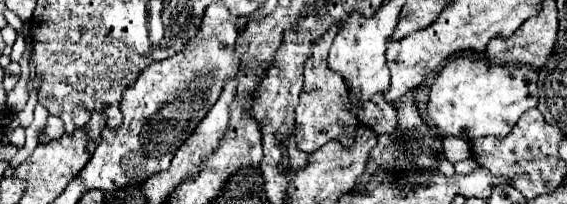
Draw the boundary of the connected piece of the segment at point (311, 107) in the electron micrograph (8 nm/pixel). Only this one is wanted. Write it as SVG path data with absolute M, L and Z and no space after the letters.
M332 24L316 42L312 48L310 58L304 66L304 88L300 94L300 104L296 108L296 124L294 124L294 142L298 150L312 154L320 146L324 146L330 140L338 140L342 146L350 146L354 142L354 134L360 126L360 120L346 110L346 84L334 70L326 66L326 56L332 46L332 40L338 32L338 24Z

